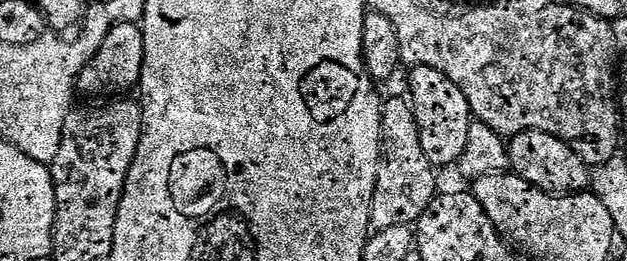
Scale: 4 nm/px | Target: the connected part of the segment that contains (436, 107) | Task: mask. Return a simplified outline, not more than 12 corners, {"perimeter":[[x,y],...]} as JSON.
{"perimeter":[[415,66],[408,101],[435,168],[462,159],[468,100],[444,72]]}

